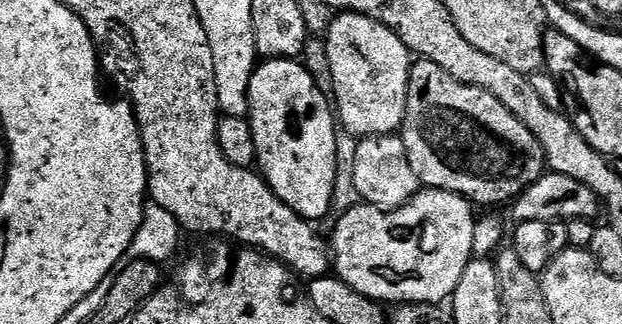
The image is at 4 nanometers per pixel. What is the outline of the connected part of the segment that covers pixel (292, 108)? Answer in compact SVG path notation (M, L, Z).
M271 58L254 67L248 117L256 140L257 169L275 196L302 218L319 220L329 215L334 204L339 127L327 91L312 80L301 61Z

